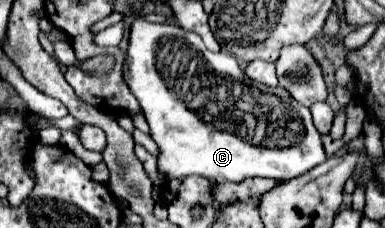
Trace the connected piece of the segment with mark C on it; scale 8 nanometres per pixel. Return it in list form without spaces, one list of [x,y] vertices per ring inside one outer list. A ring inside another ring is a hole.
[[[135,18],[133,26],[131,26],[131,40],[129,40],[129,50],[127,50],[127,60],[125,60],[125,80],[133,92],[133,96],[139,100],[141,108],[143,108],[143,114],[149,122],[149,128],[151,128],[151,138],[159,144],[161,148],[161,156],[157,158],[157,164],[159,164],[159,176],[161,180],[169,180],[169,178],[183,178],[183,176],[191,176],[191,174],[197,174],[197,176],[207,176],[215,182],[221,182],[221,180],[229,180],[229,182],[241,182],[245,178],[253,178],[253,176],[261,176],[261,178],[273,178],[273,180],[289,180],[293,176],[299,176],[301,172],[307,172],[315,166],[319,166],[327,154],[323,156],[323,142],[321,142],[321,134],[317,132],[313,120],[311,120],[311,112],[309,108],[297,104],[289,92],[285,92],[285,88],[277,88],[281,90],[281,102],[289,102],[293,104],[293,122],[283,126],[279,130],[279,124],[277,124],[277,132],[271,132],[267,136],[267,140],[289,140],[289,144],[251,144],[251,142],[245,142],[241,140],[239,136],[231,134],[231,132],[225,132],[225,130],[219,130],[217,126],[213,126],[211,122],[205,122],[195,110],[187,108],[187,104],[177,96],[177,92],[173,90],[173,86],[169,84],[171,80],[165,80],[163,76],[167,74],[167,78],[171,78],[171,70],[161,70],[159,72],[159,66],[157,66],[157,56],[161,56],[163,60],[163,54],[161,54],[161,48],[165,48],[165,58],[167,56],[173,56],[173,58],[167,58],[167,60],[173,60],[171,62],[171,68],[181,68],[181,42],[177,40],[181,36],[181,32],[178,26],[173,24],[151,24],[151,22],[145,22],[143,18]]]

